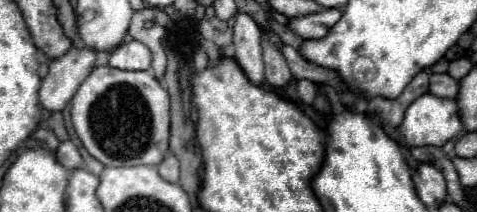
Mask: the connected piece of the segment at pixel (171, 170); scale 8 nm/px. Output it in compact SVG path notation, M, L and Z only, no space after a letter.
M169 154L167 158L163 158L163 162L157 166L157 172L163 180L167 182L179 182L179 160Z

